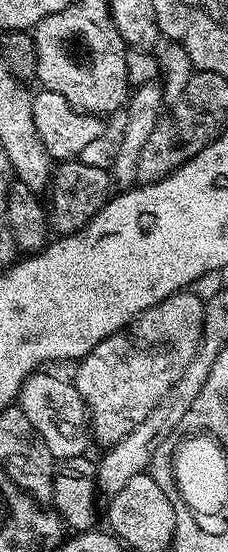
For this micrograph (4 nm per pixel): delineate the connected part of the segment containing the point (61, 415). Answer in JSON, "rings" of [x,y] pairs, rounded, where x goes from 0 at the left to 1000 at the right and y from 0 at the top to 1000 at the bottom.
{"rings":[[[193,672],[145,674],[92,699],[75,726],[118,750],[118,759],[158,777],[162,788],[206,806],[211,817],[254,833],[373,824],[399,804],[386,737],[360,723],[333,696]]]}

